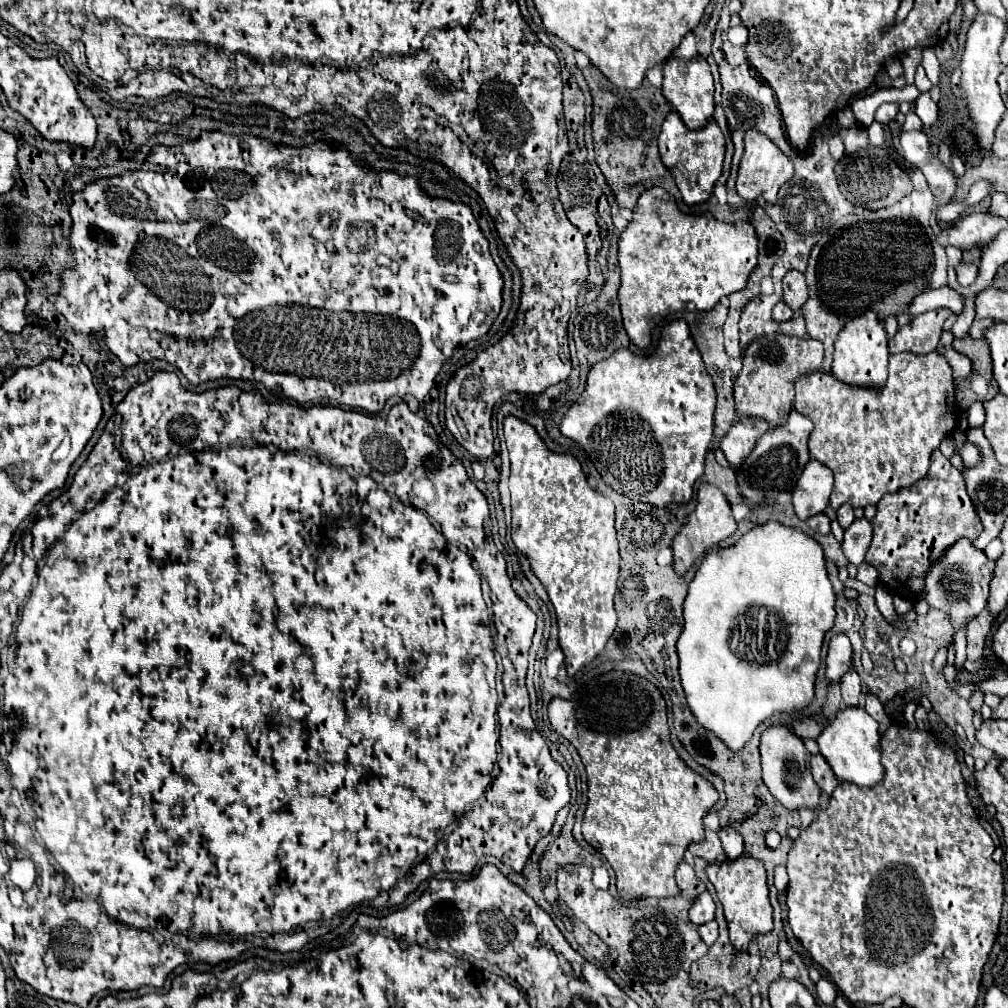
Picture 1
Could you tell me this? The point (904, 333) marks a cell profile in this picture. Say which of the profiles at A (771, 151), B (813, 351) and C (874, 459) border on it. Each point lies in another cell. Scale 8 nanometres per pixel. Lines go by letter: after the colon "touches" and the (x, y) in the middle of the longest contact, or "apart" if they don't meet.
A: apart
B: apart
C: touches (913, 352)

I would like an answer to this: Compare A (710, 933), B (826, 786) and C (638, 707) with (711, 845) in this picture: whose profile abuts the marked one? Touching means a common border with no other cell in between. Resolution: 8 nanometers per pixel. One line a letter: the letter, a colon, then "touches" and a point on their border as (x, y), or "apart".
A: apart
B: apart
C: touches (698, 841)

